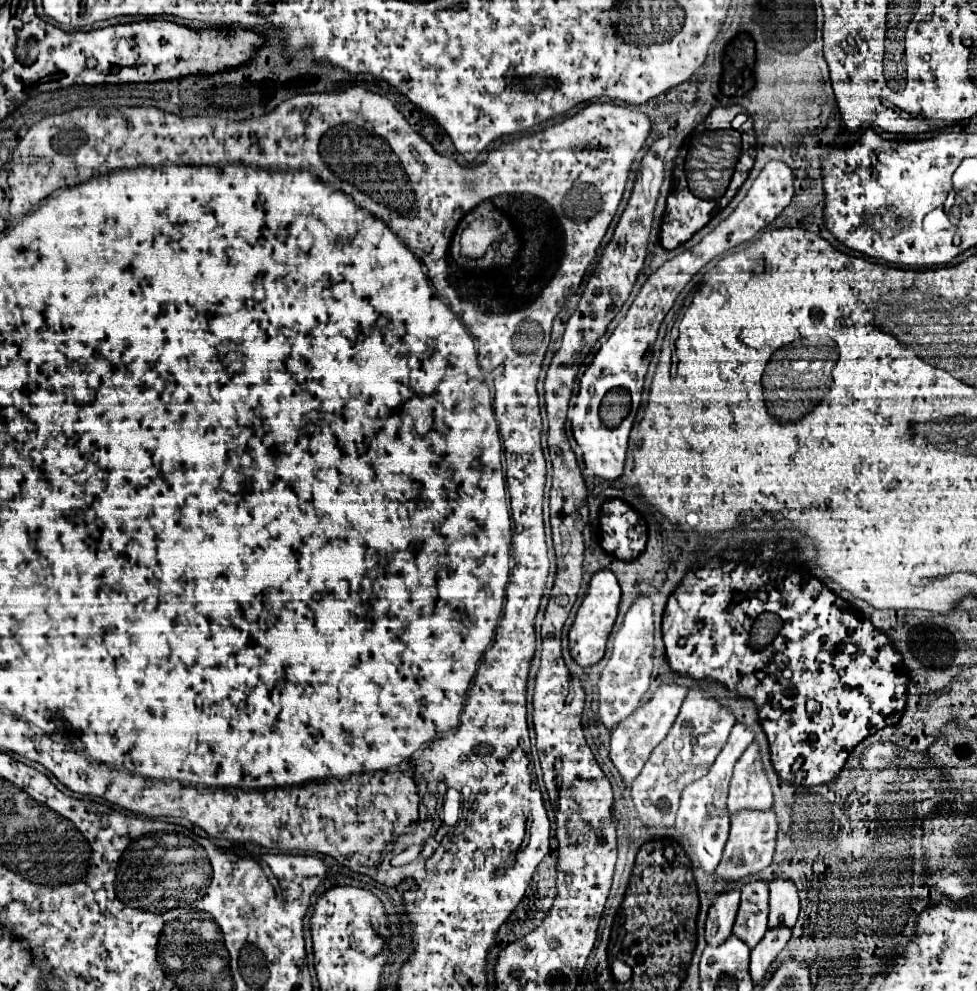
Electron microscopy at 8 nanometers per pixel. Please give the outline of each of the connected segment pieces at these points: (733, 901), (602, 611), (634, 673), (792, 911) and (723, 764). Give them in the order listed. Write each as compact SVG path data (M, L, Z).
M728 891L722 893L718 899L714 899L706 919L706 941L710 947L722 945L732 935L738 905L740 905L740 891Z
M598 571L592 581L590 589L576 613L576 621L570 629L570 655L580 667L590 667L596 665L604 657L606 649L606 639L614 627L616 615L618 615L618 605L620 605L620 585L614 577L612 571Z
M638 597L628 609L620 631L614 637L612 657L598 681L598 715L604 727L614 729L620 721L630 717L644 701L650 685L652 673L652 649L654 649L654 621L652 621L652 601L648 597Z
M774 879L770 883L770 917L768 917L768 929L776 927L788 927L792 929L796 925L798 917L798 893L792 881L786 879Z
M736 723L732 727L732 733L728 737L728 743L724 745L724 749L720 751L720 755L716 757L714 765L710 767L710 773L706 777L702 777L700 781L690 783L684 793L682 793L682 801L680 801L680 809L678 809L678 819L676 819L676 829L680 831L682 837L688 839L694 855L700 861L700 867L704 873L714 873L716 865L720 863L726 839L728 839L728 829L730 829L730 817L726 811L726 797L728 797L728 781L732 777L732 769L734 763L740 759L740 755L744 753L744 749L754 741L754 733L742 725Z

